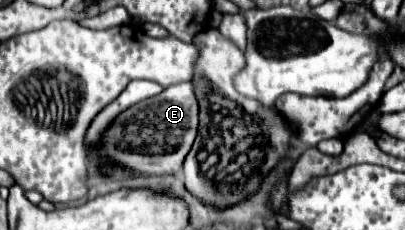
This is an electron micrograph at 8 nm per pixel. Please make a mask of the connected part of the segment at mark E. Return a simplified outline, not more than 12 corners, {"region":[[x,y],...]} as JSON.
{"region":[[193,82],[115,118],[97,154],[179,176],[199,126]]}

